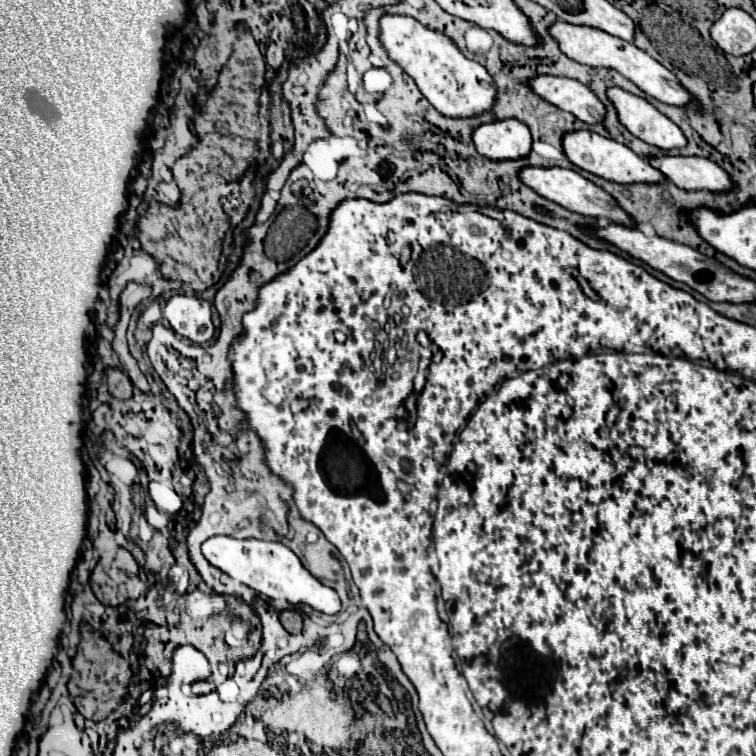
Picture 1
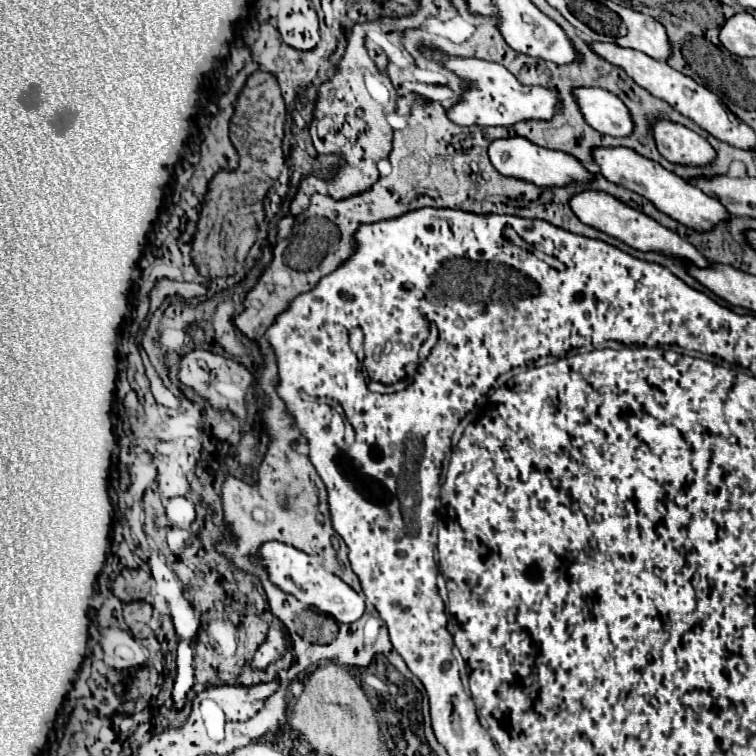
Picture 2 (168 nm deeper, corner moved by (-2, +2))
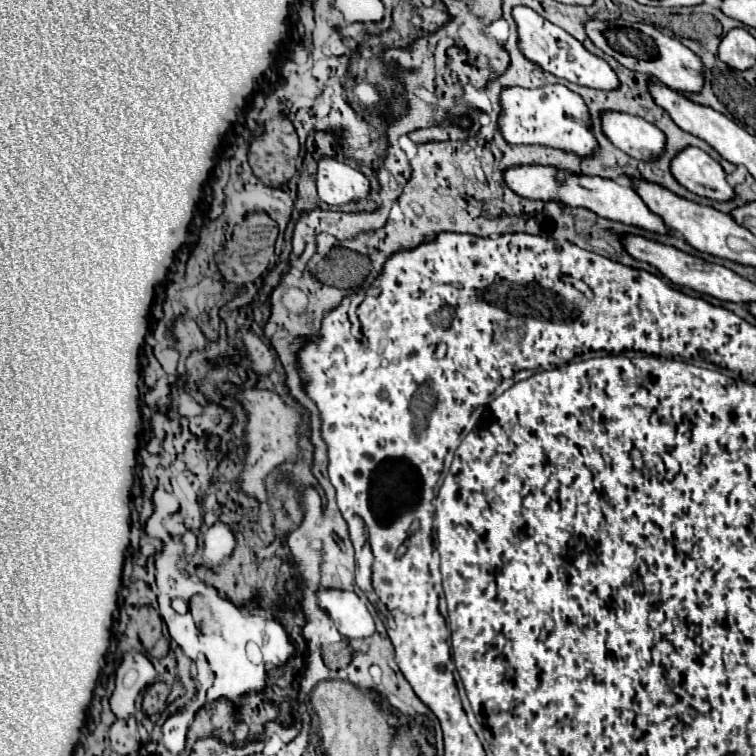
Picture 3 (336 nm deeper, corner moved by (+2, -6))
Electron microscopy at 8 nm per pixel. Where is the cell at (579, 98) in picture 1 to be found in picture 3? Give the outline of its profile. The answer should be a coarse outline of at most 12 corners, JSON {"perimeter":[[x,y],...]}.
{"perimeter":[[602,110],[602,132],[636,160],[652,160],[664,134],[640,116]]}

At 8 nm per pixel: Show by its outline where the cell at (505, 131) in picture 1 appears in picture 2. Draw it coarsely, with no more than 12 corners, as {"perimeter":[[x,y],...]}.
{"perimeter":[[526,138],[494,140],[494,168],[534,186],[592,182],[574,156]]}

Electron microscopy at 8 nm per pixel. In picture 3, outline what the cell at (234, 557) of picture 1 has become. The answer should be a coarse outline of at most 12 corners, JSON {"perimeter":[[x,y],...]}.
{"perimeter":[[320,588],[318,606],[346,638],[366,638],[374,620],[354,592]]}

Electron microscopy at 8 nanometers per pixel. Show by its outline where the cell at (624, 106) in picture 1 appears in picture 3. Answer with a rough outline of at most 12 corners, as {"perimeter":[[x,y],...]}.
{"perimeter":[[696,146],[670,162],[690,192],[728,200],[734,190],[722,166]]}

